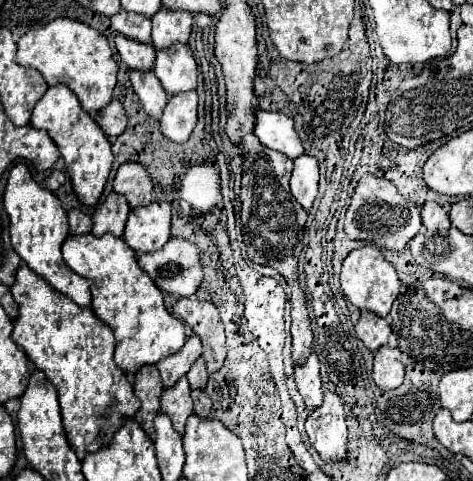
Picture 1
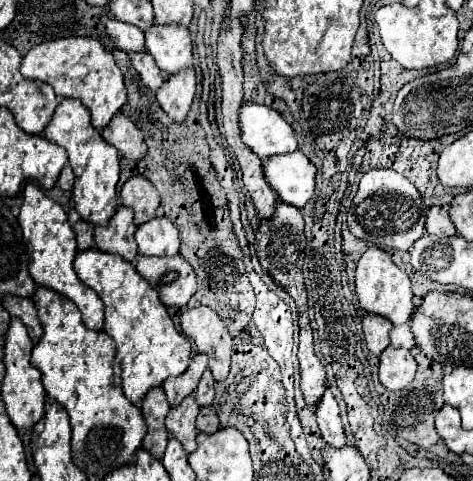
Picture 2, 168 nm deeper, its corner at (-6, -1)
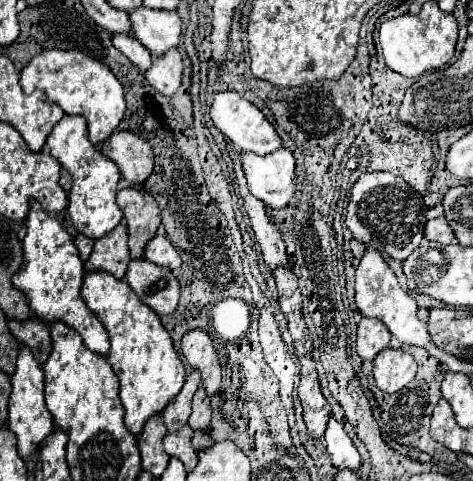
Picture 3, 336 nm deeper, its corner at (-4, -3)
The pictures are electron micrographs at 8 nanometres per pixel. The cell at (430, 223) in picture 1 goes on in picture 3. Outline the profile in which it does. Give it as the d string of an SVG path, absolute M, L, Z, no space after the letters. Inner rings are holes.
M444 217L428 221L424 227L424 237L430 241L438 241L442 245L450 245L454 241L454 233L452 233L452 229Z

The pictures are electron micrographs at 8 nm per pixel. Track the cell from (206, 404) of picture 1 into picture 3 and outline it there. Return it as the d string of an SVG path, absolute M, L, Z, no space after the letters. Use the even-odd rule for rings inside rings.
M196 431L196 433L194 433L194 437L192 437L192 447L194 447L196 451L206 449L206 447L212 447L212 445L214 445L214 441L212 441L212 437L210 437L206 431Z

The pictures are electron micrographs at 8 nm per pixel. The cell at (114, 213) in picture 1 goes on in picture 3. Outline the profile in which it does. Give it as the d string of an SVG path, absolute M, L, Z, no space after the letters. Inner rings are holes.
M118 225L114 231L94 241L94 251L84 263L84 271L106 271L116 279L122 279L130 263L128 255L128 231L124 225Z

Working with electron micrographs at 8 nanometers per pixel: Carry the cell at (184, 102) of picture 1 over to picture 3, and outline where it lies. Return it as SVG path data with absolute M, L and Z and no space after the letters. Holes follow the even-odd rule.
M168 49L166 53L162 53L162 57L152 59L150 69L146 71L146 79L162 95L172 97L182 79L182 59L178 49Z

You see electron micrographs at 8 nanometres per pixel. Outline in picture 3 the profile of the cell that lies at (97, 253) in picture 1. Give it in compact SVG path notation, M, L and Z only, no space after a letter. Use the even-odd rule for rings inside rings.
M104 271L86 273L82 297L88 309L102 321L102 325L108 331L108 363L112 365L120 381L120 399L126 409L124 423L132 435L140 435L144 423L150 417L160 415L162 409L180 393L186 377L184 363L178 357L172 339L162 327L158 315L136 297L136 293L126 281L116 281L116 277Z

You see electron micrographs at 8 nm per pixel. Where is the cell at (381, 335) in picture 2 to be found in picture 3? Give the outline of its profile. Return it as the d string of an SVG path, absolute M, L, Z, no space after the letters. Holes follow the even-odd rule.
M362 319L358 323L358 339L356 353L368 361L372 361L382 349L390 343L390 331L380 319Z

